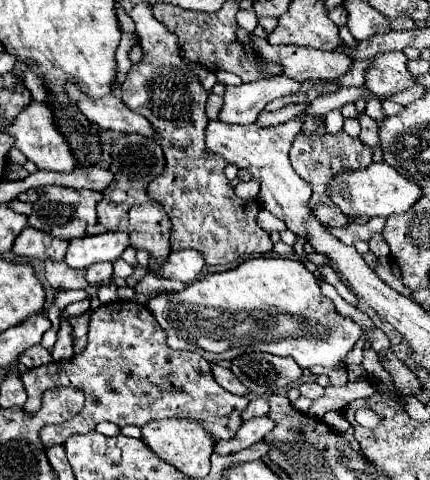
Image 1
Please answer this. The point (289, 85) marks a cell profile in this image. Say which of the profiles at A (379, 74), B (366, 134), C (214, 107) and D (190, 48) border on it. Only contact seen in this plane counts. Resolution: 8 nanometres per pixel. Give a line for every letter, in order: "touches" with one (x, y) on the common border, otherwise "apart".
A: apart
B: apart
C: touches (221, 106)
D: touches (253, 81)

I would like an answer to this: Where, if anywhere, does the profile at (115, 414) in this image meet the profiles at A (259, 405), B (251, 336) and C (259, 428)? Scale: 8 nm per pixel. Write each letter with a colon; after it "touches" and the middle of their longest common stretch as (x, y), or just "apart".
A: touches (243, 411)
B: touches (166, 342)
C: touches (231, 437)

